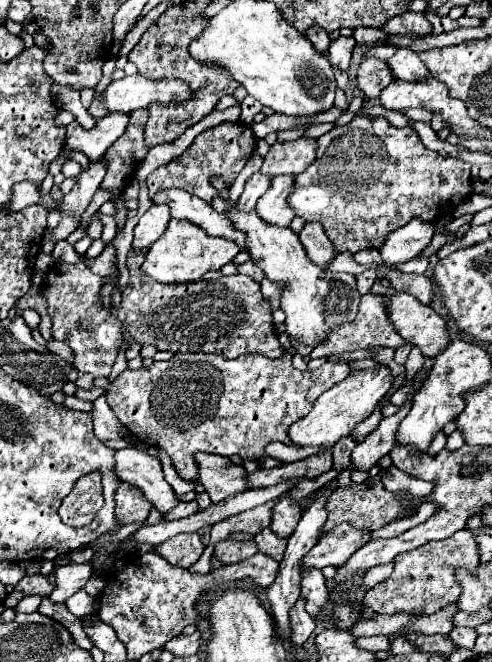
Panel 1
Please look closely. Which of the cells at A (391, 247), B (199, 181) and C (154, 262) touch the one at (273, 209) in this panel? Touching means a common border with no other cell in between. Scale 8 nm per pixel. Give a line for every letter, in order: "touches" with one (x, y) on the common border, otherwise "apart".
A: apart
B: apart
C: apart

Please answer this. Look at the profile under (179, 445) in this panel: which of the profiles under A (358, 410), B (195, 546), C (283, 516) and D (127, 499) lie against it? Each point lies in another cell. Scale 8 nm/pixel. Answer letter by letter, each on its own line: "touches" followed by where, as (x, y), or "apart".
A: touches (312, 406)
B: apart
C: apart
D: apart

